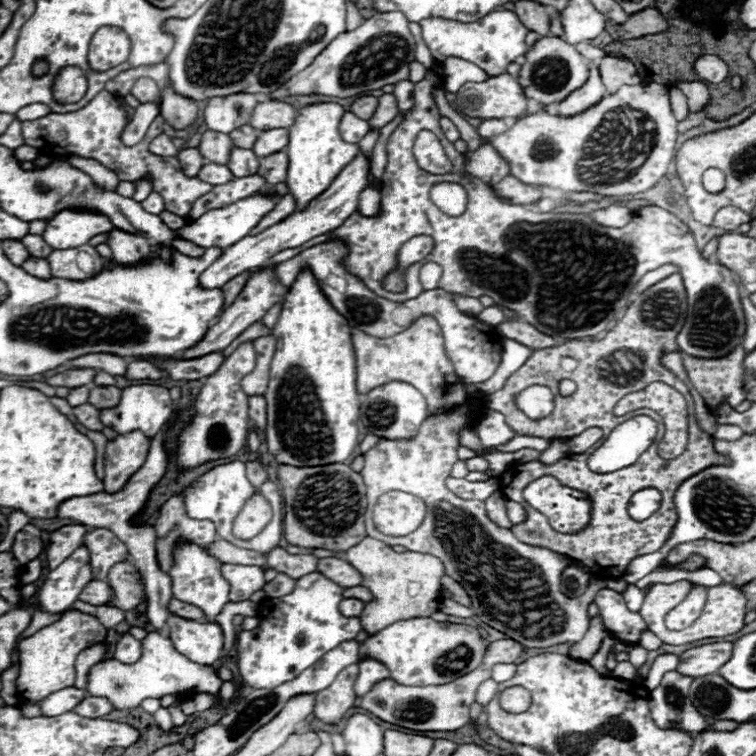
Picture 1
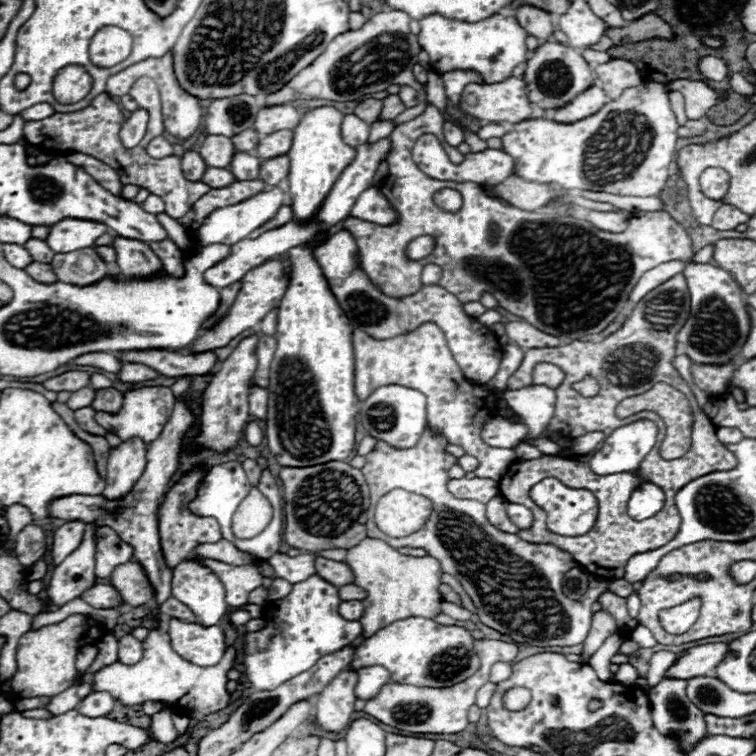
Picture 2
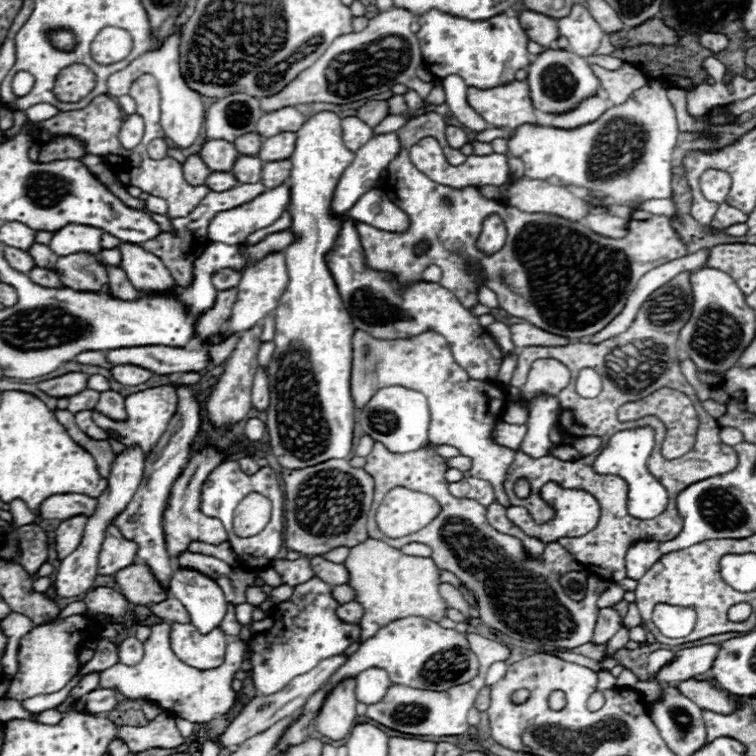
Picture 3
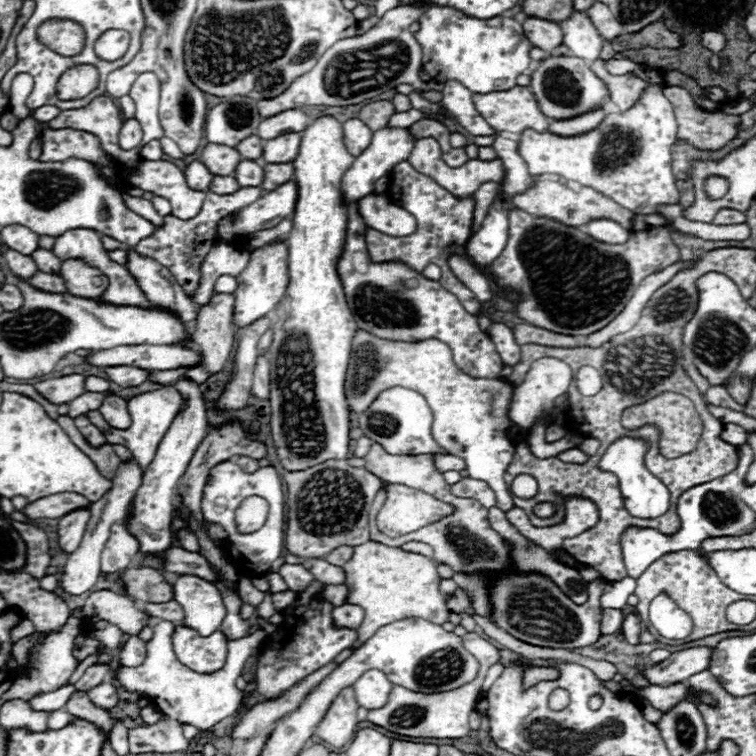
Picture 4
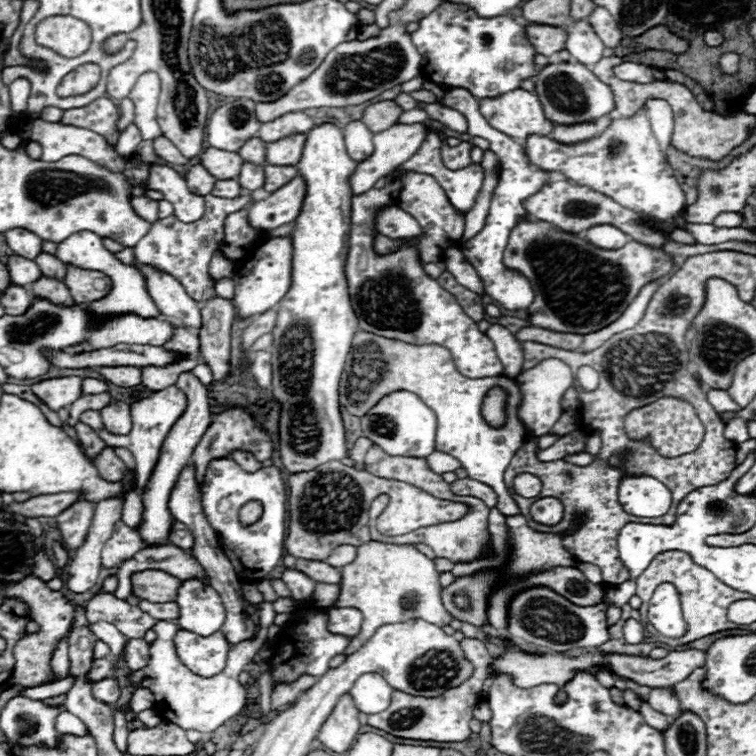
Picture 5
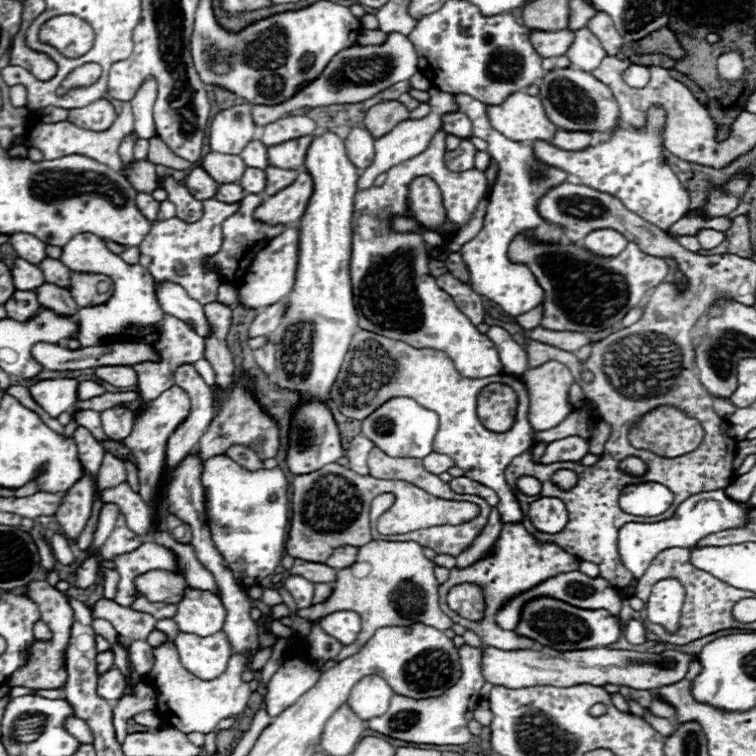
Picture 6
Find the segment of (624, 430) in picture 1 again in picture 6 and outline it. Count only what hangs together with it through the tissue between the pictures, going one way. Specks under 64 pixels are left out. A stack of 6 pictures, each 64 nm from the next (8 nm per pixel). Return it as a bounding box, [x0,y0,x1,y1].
[620,482,672,516]

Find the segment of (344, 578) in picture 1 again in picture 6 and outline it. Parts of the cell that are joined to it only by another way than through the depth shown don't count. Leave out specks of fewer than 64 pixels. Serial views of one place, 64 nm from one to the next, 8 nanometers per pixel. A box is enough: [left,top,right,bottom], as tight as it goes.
[290,558,336,584]

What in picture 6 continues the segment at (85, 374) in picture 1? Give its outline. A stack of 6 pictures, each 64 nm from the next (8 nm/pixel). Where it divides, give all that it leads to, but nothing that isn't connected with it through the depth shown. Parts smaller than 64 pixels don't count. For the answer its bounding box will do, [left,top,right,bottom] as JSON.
[28,378,78,418]

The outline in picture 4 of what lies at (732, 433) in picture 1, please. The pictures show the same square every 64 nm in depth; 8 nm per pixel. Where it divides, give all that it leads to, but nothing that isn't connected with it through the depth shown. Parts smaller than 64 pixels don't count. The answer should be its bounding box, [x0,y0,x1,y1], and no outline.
[722,424,746,446]

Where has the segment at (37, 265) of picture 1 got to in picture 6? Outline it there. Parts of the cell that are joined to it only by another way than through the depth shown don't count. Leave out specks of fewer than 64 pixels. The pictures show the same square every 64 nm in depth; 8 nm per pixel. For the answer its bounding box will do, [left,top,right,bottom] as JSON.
[36,282,78,316]

